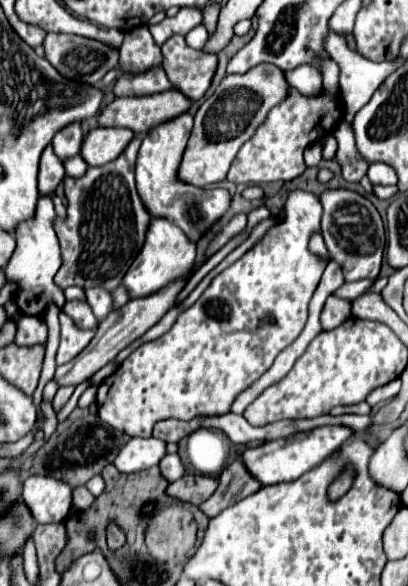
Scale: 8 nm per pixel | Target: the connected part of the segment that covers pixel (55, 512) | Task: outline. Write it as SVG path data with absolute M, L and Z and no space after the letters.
M31 476L25 480L23 502L37 524L61 522L71 510L73 488L49 476Z

